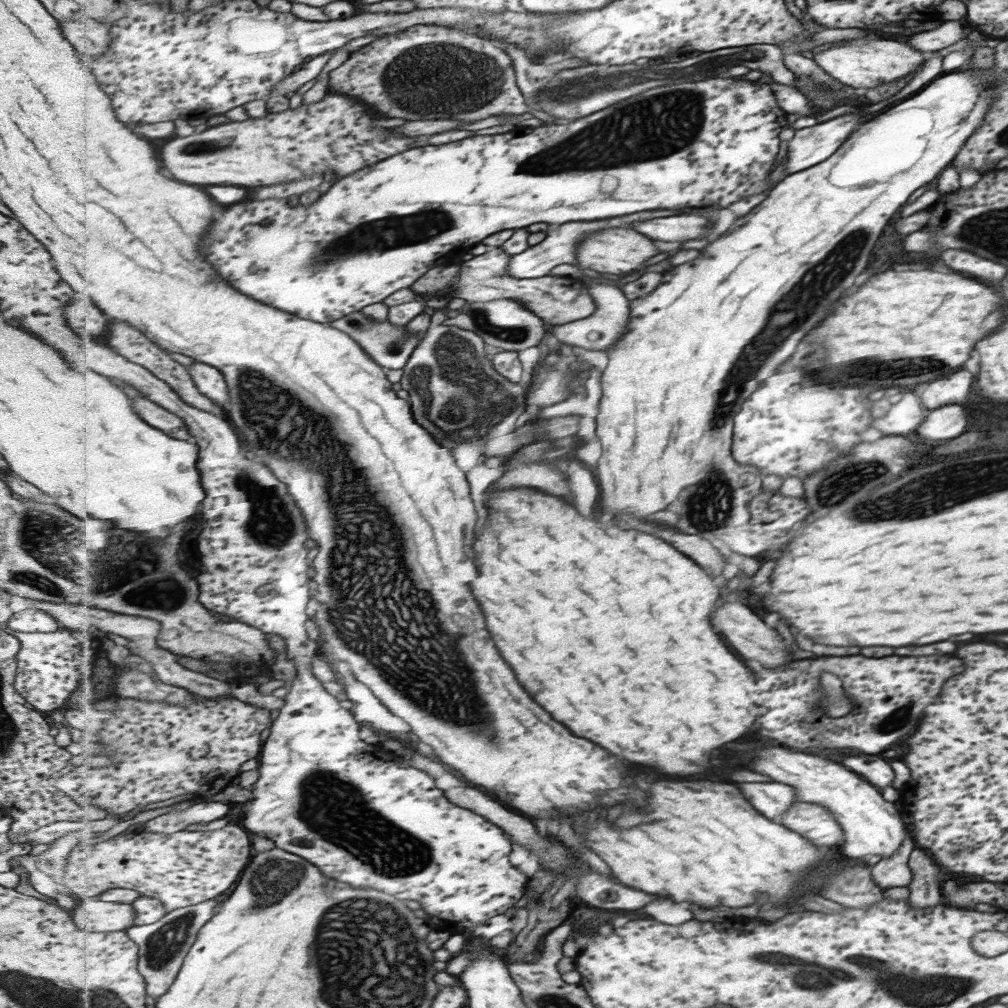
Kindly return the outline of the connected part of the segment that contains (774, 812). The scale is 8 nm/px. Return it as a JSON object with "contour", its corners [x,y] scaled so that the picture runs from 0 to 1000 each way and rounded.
{"contour":[[[739,776],[735,778],[739,792],[755,804],[759,812],[773,812],[789,797],[790,786],[787,788],[785,780],[773,776]]]}

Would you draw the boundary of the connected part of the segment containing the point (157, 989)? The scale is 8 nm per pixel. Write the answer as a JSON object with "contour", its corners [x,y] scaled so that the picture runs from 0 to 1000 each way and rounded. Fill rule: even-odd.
{"contour":[[[217,891],[207,892],[198,895],[197,898],[178,902],[174,906],[167,905],[158,915],[132,918],[126,922],[128,929],[136,933],[136,937],[140,938],[140,966],[144,966],[144,972],[147,974],[148,988],[156,992],[168,984],[170,976],[174,974],[181,961],[184,950],[196,933],[197,924],[219,904],[221,896],[222,893]]]}

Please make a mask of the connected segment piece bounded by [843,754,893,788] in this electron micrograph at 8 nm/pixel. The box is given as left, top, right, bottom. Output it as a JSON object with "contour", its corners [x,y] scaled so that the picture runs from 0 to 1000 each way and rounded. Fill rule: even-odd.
{"contour":[[[840,750],[836,752],[836,760],[842,760],[842,764],[854,768],[860,776],[866,776],[870,782],[878,782],[886,776],[886,766],[884,762],[866,750]]]}

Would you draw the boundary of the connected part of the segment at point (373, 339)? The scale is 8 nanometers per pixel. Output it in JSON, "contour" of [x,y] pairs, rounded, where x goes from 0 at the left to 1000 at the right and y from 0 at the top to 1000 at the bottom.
{"contour":[[[356,309],[337,315],[334,319],[330,319],[328,323],[334,323],[336,327],[342,327],[342,329],[344,329],[347,334],[353,336],[358,343],[362,343],[362,347],[365,348],[365,350],[383,367],[401,366],[402,362],[409,354],[410,348],[424,331],[424,329],[407,331],[407,329],[405,329],[404,321],[390,321],[385,316],[378,320],[372,316],[363,314],[360,310]]]}

